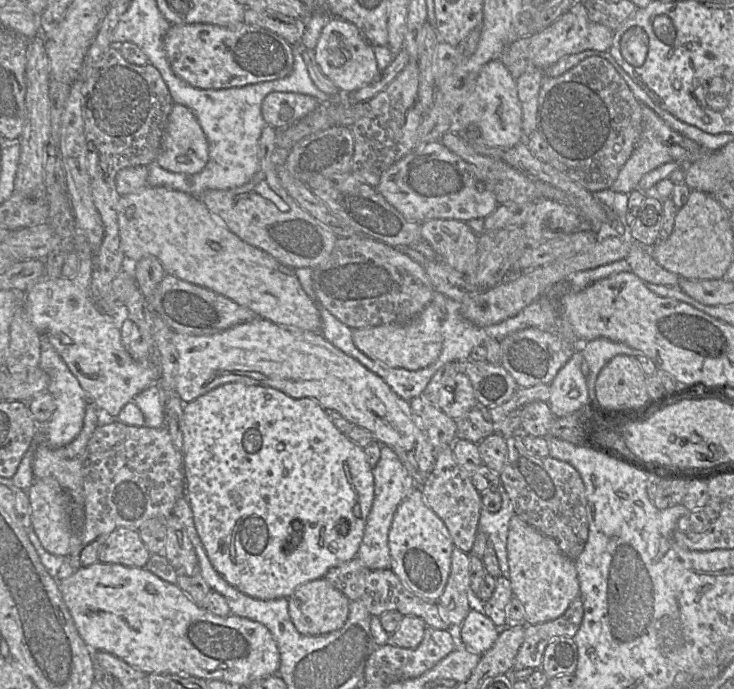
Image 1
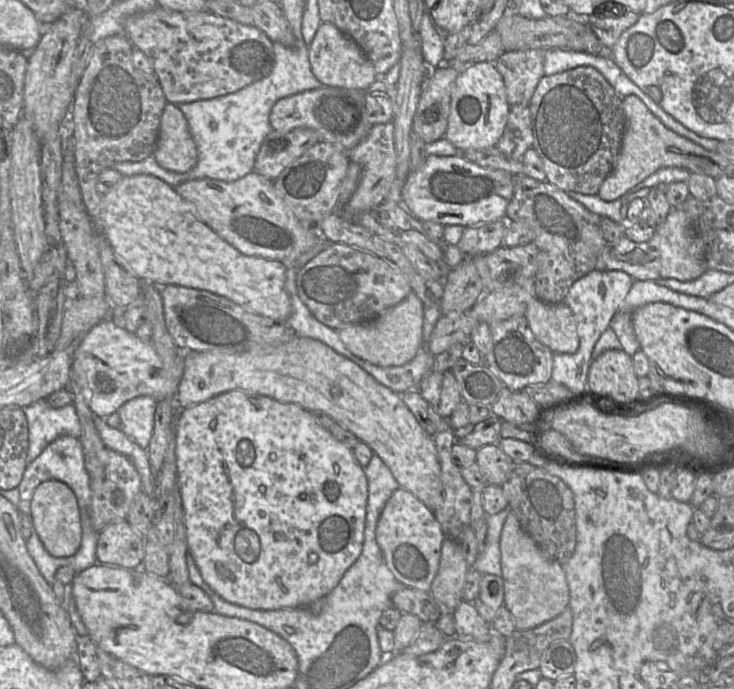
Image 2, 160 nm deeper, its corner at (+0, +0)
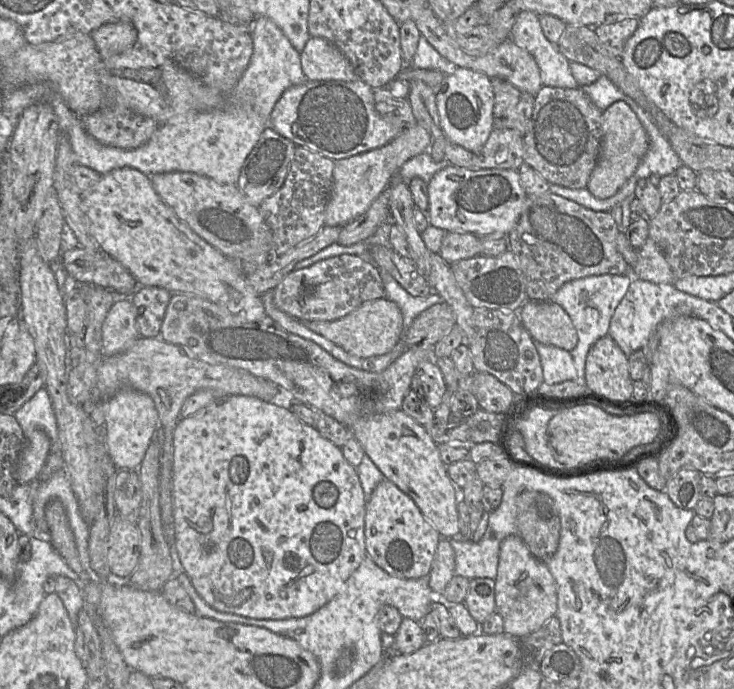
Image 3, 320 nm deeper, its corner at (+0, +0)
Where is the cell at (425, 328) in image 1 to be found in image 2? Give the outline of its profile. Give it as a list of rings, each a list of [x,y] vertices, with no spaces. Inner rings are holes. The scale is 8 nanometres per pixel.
[[[412,291],[375,319],[337,331],[341,341],[357,357],[377,366],[401,366],[411,361],[419,350],[423,338],[423,319],[424,304]]]

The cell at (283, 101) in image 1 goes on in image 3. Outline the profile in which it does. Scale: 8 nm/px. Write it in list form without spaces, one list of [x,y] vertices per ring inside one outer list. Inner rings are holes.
[[[360,79],[308,80],[288,88],[272,110],[270,126],[296,146],[303,146],[334,161],[380,148],[402,131],[378,113],[374,89]]]

